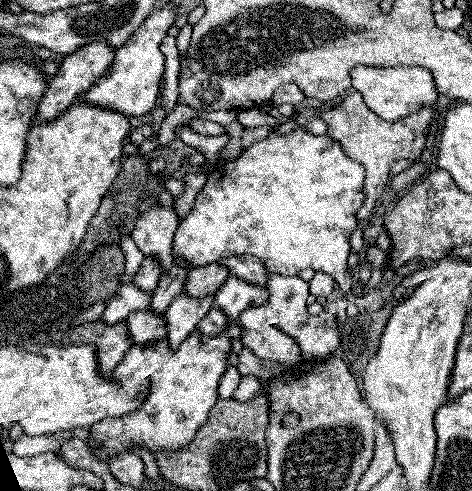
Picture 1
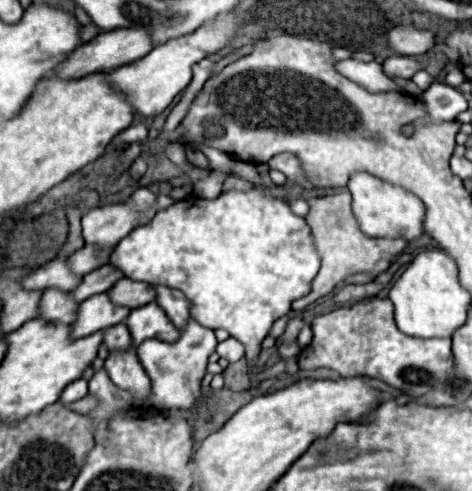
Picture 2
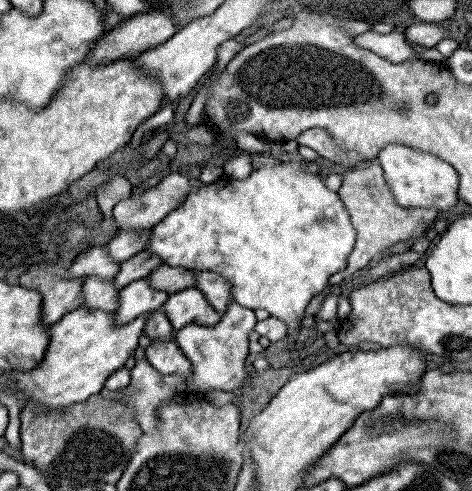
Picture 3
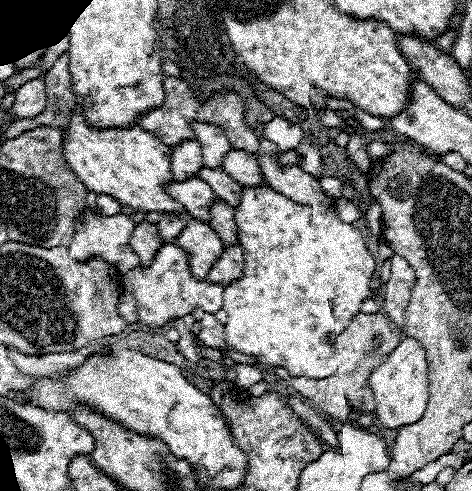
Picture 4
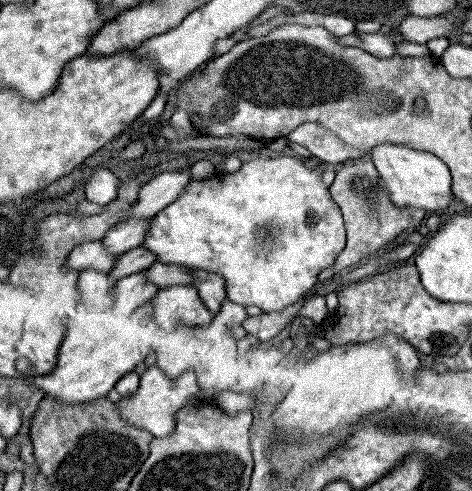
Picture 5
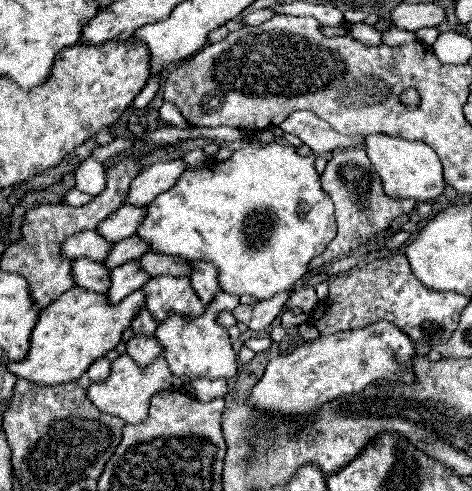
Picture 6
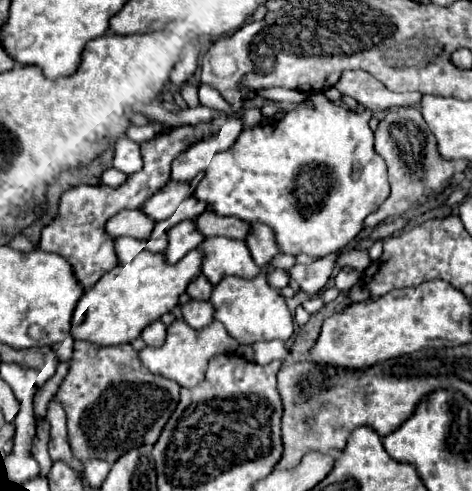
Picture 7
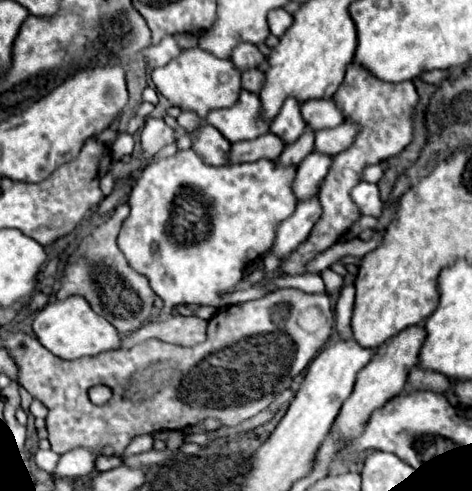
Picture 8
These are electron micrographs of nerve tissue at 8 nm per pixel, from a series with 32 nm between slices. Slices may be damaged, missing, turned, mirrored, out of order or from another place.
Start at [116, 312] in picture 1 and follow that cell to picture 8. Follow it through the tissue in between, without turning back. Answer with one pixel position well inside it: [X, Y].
[331, 142]

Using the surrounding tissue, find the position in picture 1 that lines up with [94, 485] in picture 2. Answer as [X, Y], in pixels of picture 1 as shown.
[288, 458]

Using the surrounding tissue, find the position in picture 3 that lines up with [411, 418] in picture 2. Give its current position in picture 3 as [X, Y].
[455, 385]

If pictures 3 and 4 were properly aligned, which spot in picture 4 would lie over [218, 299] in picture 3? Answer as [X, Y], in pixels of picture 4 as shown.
[219, 270]

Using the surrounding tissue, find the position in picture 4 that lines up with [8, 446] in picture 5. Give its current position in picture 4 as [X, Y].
[7, 115]

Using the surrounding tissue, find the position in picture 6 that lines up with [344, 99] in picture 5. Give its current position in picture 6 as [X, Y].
[334, 88]

